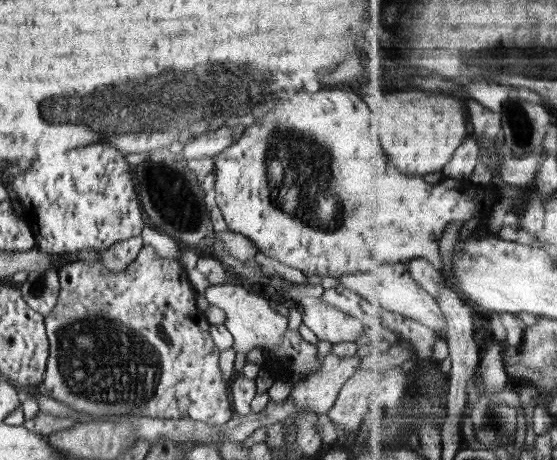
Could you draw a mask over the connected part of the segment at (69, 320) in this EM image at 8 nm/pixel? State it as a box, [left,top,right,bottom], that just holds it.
[42,246,234,427]

